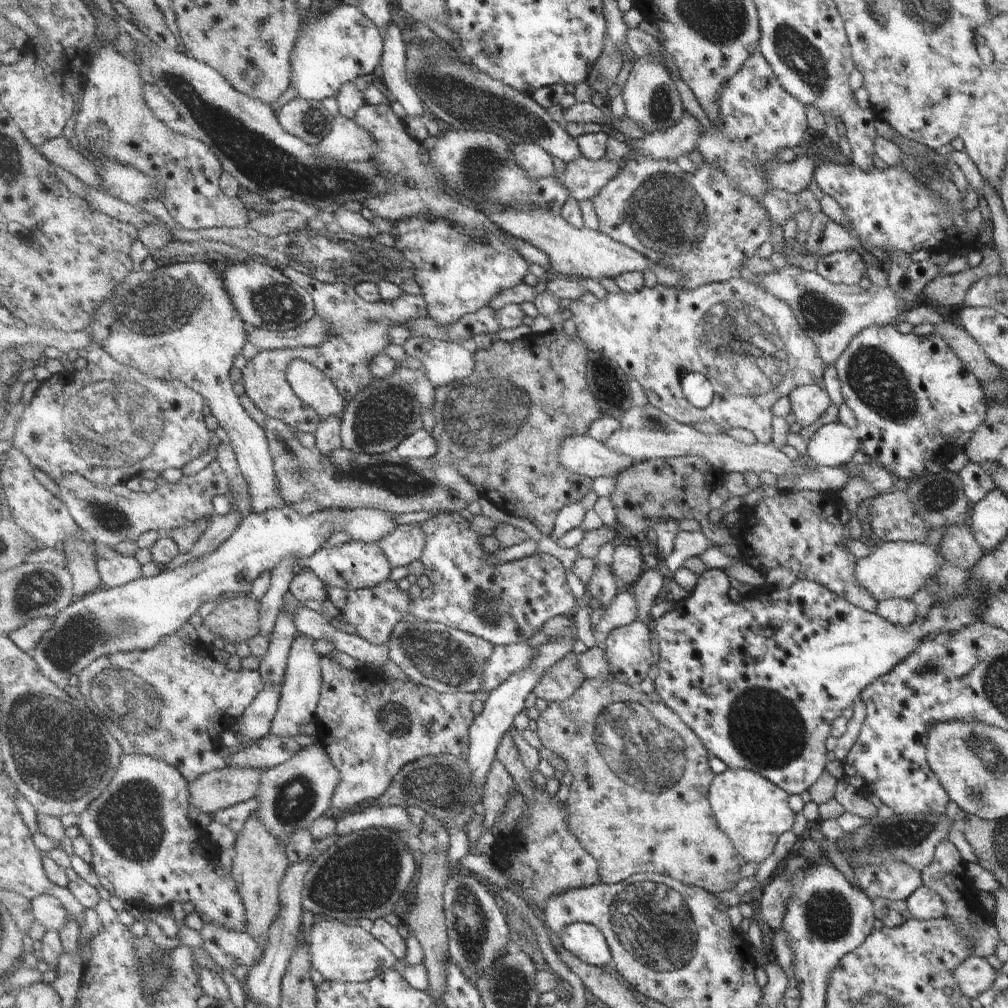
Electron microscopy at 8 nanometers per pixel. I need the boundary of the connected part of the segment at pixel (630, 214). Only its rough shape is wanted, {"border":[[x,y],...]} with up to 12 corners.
{"border":[[629,155],[598,231],[722,283],[769,241],[721,165]]}

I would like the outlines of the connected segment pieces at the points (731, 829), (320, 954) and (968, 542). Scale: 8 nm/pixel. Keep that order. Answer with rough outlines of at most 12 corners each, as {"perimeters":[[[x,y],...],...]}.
{"perimeters":[[[726,769],[706,798],[745,863],[761,865],[792,827],[788,795]],[[315,916],[312,967],[363,983],[399,961],[355,923]],[[965,525],[938,543],[944,561],[971,570],[983,552]]]}

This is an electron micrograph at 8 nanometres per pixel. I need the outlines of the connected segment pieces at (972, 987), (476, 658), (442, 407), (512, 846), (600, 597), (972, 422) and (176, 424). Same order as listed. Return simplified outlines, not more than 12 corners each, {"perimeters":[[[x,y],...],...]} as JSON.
{"perimeters":[[[971,955],[952,971],[963,997],[975,999],[996,975],[985,959]],[[400,621],[399,666],[439,693],[482,690],[494,645],[432,621]],[[576,333],[474,353],[440,387],[433,464],[551,537],[604,417]],[[511,732],[497,760],[527,809],[489,856],[543,912],[600,885],[565,801],[534,787]],[[613,544],[601,548],[594,559],[596,574],[587,592],[602,610],[611,605],[622,590],[612,572]],[[872,325],[835,360],[868,460],[899,485],[983,423],[934,333]],[[98,345],[13,447],[103,488],[207,453],[206,401]]]}

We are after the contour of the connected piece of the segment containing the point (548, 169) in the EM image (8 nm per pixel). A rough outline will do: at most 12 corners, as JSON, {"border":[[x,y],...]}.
{"border":[[534,143],[514,147],[532,177],[557,174],[553,156]]}

